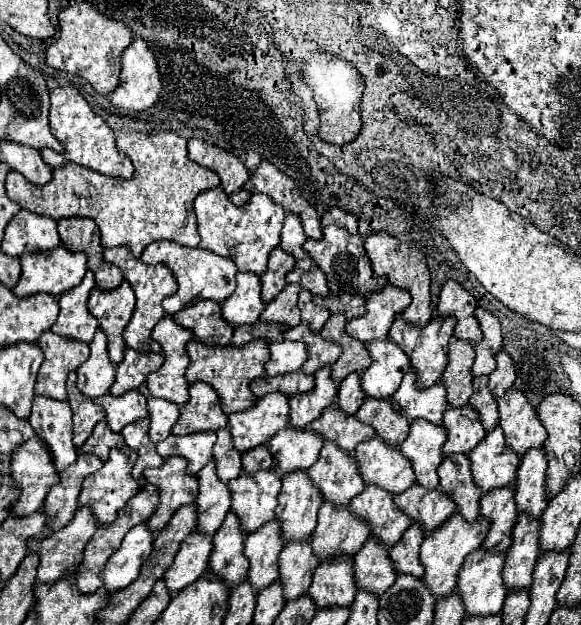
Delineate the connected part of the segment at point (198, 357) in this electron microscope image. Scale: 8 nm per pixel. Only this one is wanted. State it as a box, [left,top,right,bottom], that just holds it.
[186,340,268,414]

